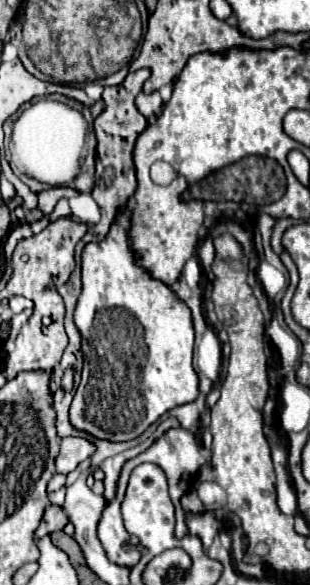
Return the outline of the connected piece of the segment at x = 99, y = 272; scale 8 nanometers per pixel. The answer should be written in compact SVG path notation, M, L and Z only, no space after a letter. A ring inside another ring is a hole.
M117 211L117 223L99 243L87 243L81 253L83 291L75 309L75 325L83 337L83 373L81 385L71 403L71 423L97 439L129 441L139 437L169 409L195 401L199 395L199 377L193 369L193 319L191 309L165 287L159 279L149 279L145 267L137 267L129 247L129 229L121 225L125 211Z

